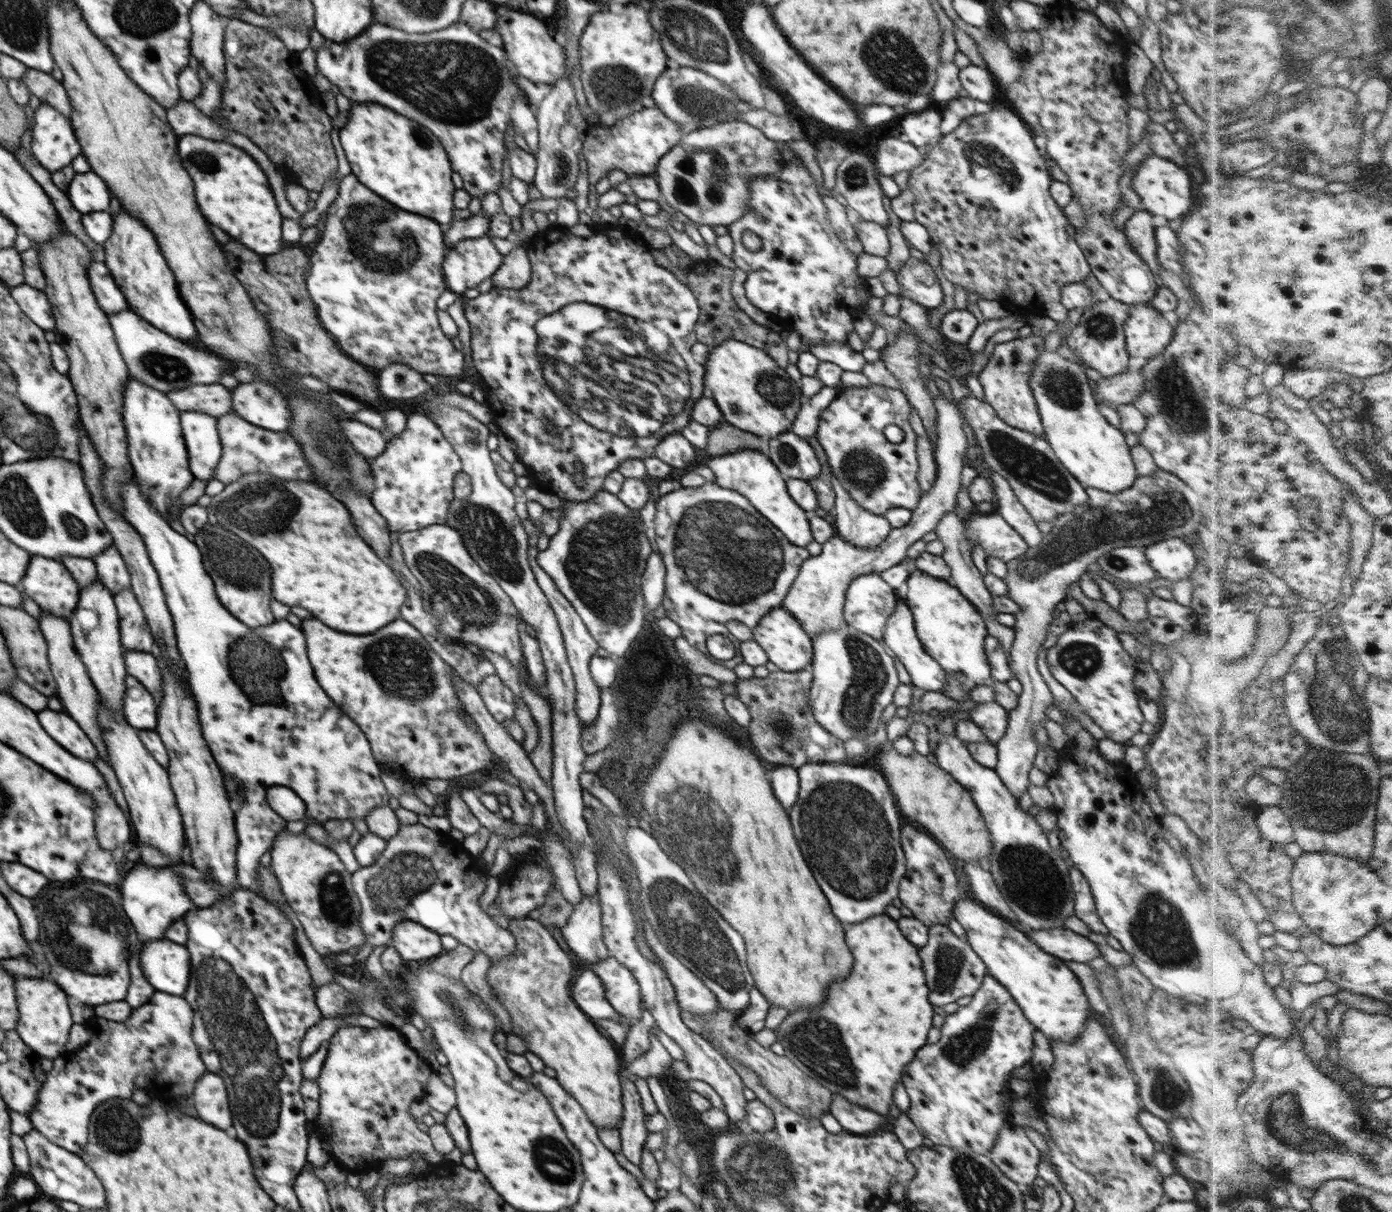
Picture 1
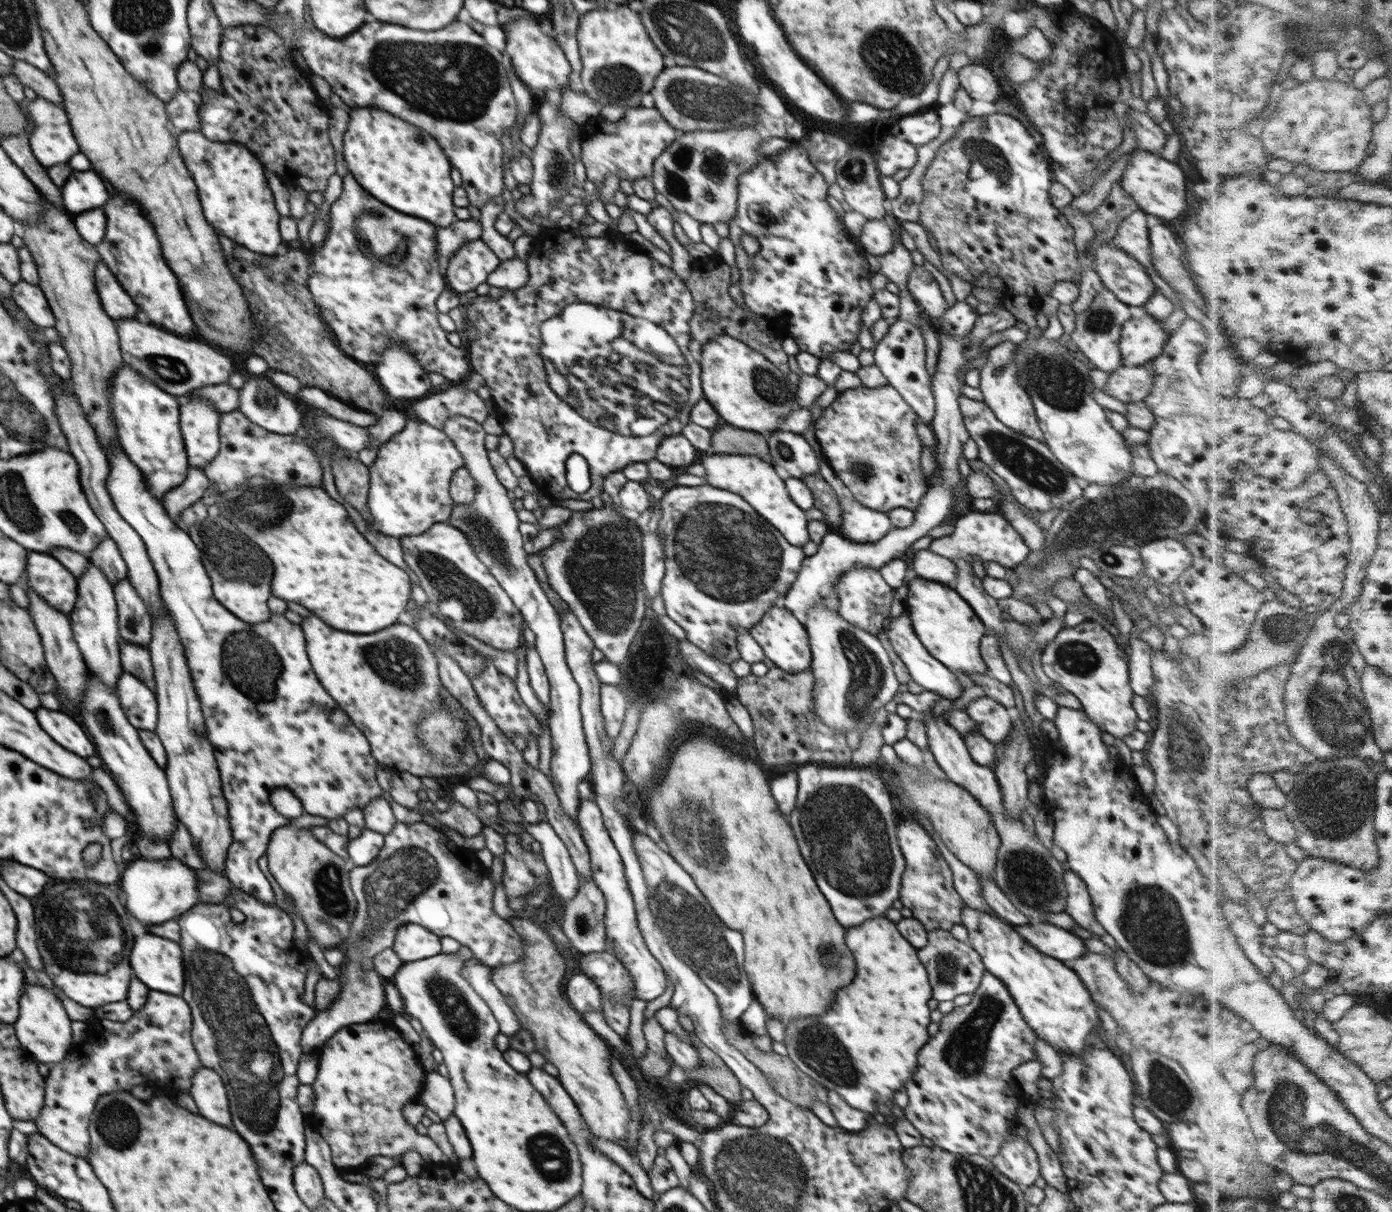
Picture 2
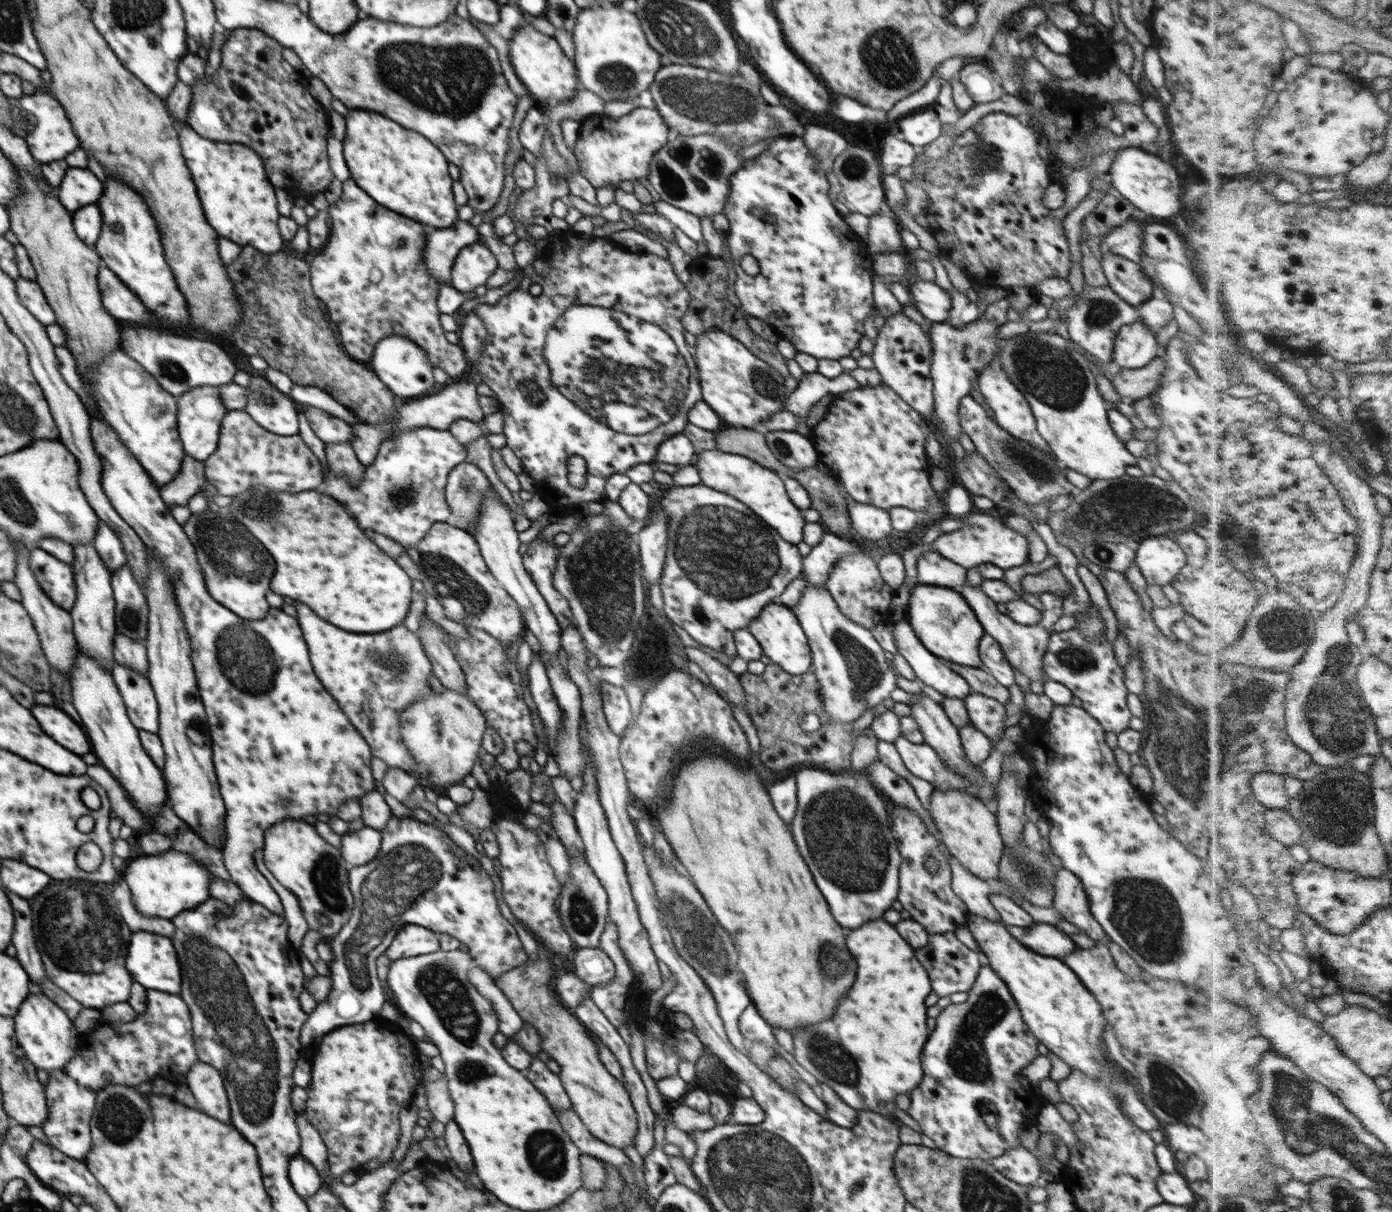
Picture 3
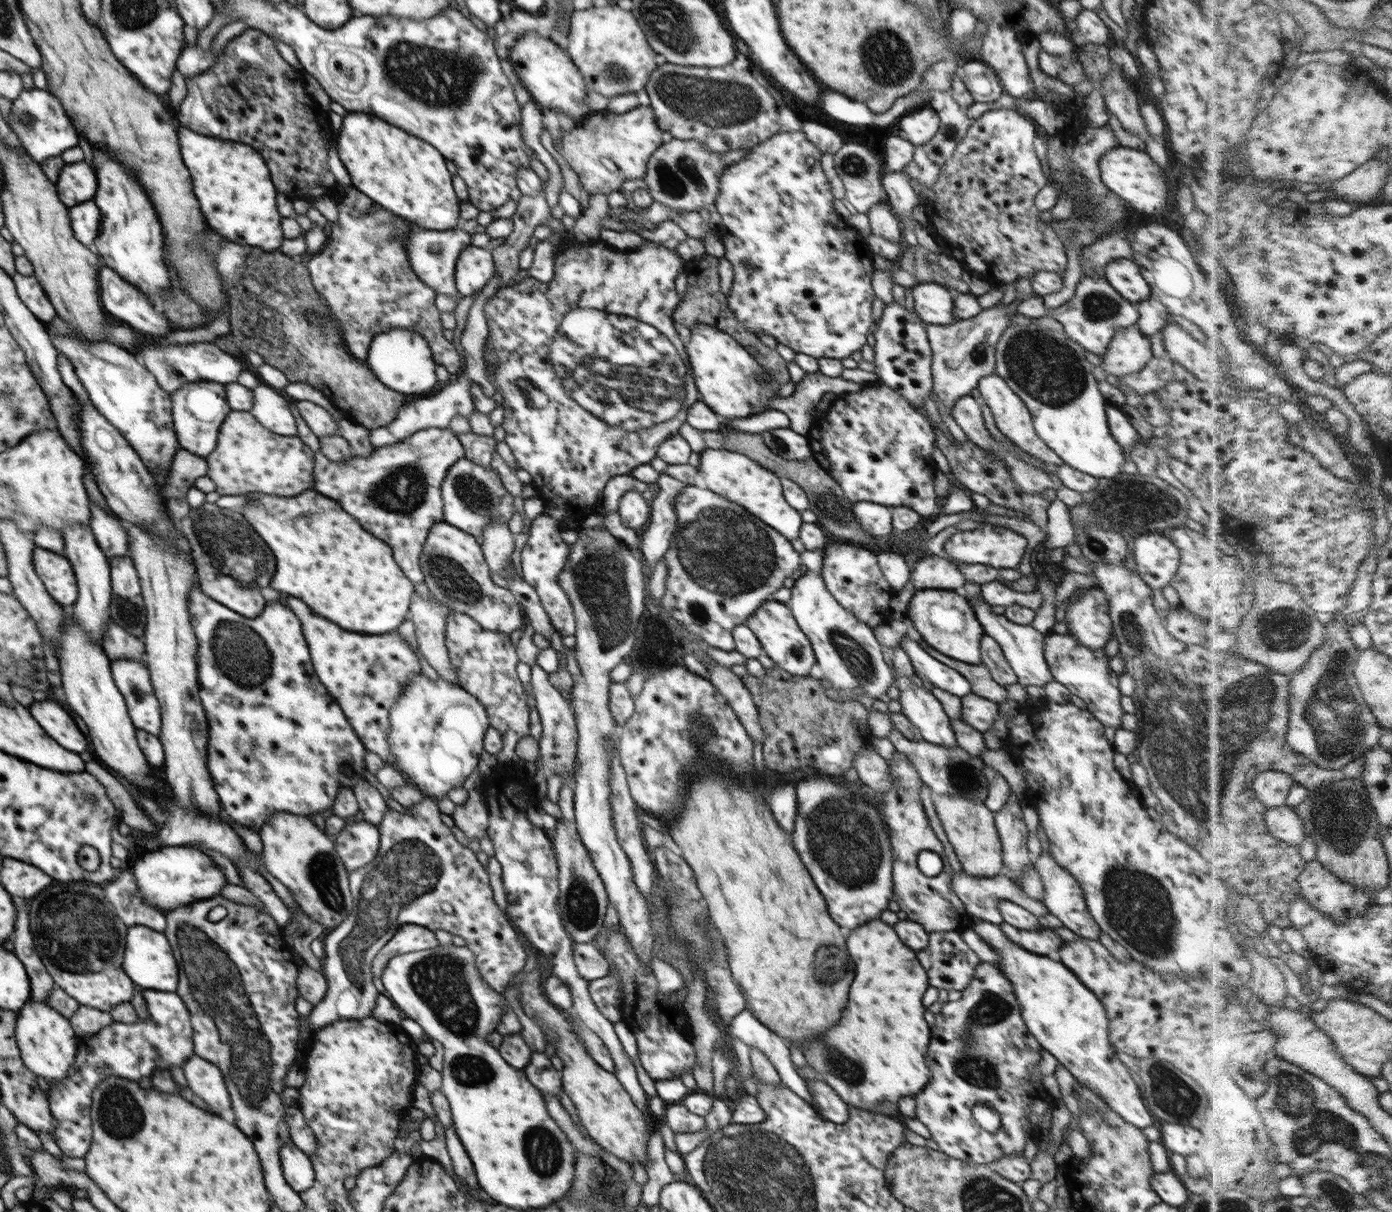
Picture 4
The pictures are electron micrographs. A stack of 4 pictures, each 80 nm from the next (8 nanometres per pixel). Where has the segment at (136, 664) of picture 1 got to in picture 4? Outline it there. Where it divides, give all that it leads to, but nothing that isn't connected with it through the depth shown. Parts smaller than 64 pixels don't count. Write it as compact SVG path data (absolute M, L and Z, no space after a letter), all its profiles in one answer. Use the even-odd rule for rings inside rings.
M111 619L107 624L107 632L105 632L102 646L111 661L118 658L141 660L145 656L145 644L142 639L128 634L116 623L111 622Z

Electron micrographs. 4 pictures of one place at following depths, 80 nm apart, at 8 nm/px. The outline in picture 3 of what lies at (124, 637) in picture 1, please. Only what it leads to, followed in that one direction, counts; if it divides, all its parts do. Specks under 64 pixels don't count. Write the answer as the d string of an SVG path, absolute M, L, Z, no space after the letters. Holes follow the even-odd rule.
M129 564L111 574L111 587L115 598L115 625L132 639L145 640L147 637L149 606L147 598Z

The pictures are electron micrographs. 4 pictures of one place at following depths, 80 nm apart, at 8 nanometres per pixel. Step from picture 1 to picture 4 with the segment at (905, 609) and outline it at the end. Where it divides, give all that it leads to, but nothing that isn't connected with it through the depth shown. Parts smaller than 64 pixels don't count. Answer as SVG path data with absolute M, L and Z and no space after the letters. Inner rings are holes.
M913 631L901 639L900 645L909 656L913 668L933 686L960 698L971 692L971 684L966 678L953 668L936 660L936 657L919 644L918 637Z

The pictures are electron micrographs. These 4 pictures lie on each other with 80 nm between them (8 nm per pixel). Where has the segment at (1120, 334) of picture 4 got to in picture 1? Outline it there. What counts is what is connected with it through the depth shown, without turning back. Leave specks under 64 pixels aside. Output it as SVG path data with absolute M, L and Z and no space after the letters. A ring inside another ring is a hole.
M1149 303L1131 305L1123 326L1129 356L1148 360L1159 355L1172 340L1174 323L1172 316L1159 313Z

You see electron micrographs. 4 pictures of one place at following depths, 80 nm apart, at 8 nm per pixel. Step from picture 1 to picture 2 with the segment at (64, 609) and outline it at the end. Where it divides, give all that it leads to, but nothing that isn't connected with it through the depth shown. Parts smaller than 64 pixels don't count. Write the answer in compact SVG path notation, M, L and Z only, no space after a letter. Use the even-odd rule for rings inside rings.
M27 553L28 587L52 608L70 615L77 599L77 579L52 555Z

